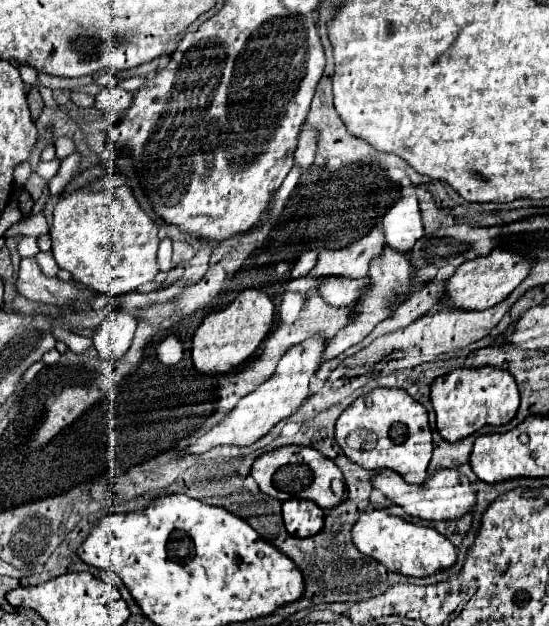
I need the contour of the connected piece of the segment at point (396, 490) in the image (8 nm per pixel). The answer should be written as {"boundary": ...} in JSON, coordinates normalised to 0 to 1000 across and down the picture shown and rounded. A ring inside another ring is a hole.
{"boundary":[[[692,751],[692,754],[685,754],[678,773],[681,773],[681,780],[696,783],[710,802],[732,808],[747,824],[758,824],[769,831],[834,831],[867,808],[867,780],[834,751],[798,751],[769,776],[736,770],[732,760],[721,754]]]}

